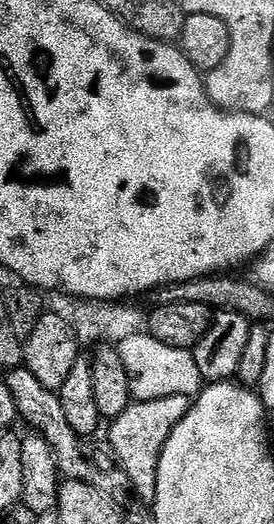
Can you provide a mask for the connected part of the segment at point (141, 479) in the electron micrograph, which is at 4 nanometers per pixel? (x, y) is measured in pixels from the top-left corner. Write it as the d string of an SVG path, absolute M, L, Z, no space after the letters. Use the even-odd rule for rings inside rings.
M184 396L162 397L156 401L131 403L116 419L111 421L109 449L124 468L132 490L146 504L153 503L155 498L156 472L159 457L168 436L174 431L176 424L183 419L192 405L191 399Z

